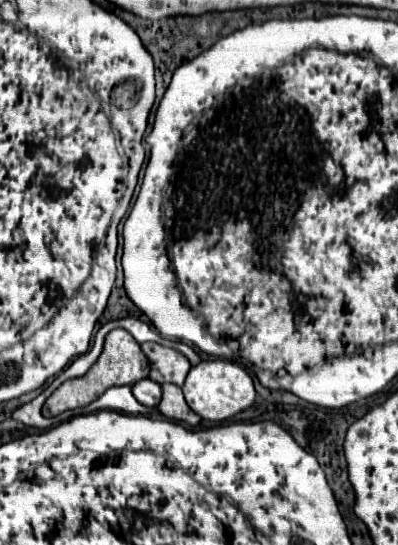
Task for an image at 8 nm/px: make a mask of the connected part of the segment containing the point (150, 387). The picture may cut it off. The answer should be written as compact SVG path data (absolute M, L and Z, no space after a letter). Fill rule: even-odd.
M144 379L144 381L140 381L140 383L134 383L134 385L132 385L132 393L134 393L134 397L136 397L142 405L146 405L146 407L150 407L150 409L158 407L158 403L160 403L160 399L162 399L160 385L154 383L152 379Z

